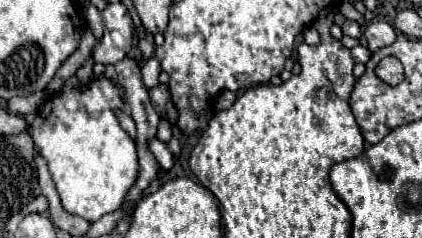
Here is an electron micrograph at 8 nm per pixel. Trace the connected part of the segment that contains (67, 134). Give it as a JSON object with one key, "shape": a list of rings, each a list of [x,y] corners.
{"shape":[[[105,74],[95,76],[91,82],[83,84],[77,76],[71,76],[59,94],[45,100],[39,114],[33,118],[29,126],[29,134],[45,158],[49,172],[57,184],[57,192],[61,196],[61,204],[67,212],[85,218],[87,222],[95,222],[101,216],[115,212],[121,208],[121,202],[127,190],[133,186],[137,178],[137,154],[133,138],[121,128],[117,112],[123,110],[123,98],[119,92],[119,84]]]}

